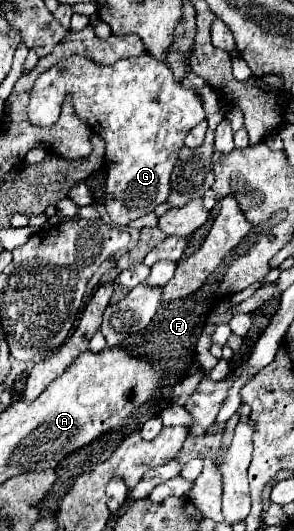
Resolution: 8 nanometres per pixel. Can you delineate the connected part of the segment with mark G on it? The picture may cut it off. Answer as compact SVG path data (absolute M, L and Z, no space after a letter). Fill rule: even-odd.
M143 53L139 57L119 59L115 65L97 65L85 57L71 57L71 101L75 113L89 123L89 127L99 133L107 143L105 167L107 167L107 201L105 209L111 215L115 227L125 227L129 221L151 213L157 205L165 203L171 193L171 171L183 147L185 135L199 123L205 121L205 111L201 97L195 89L185 89L173 79L167 65L155 61L151 55Z

